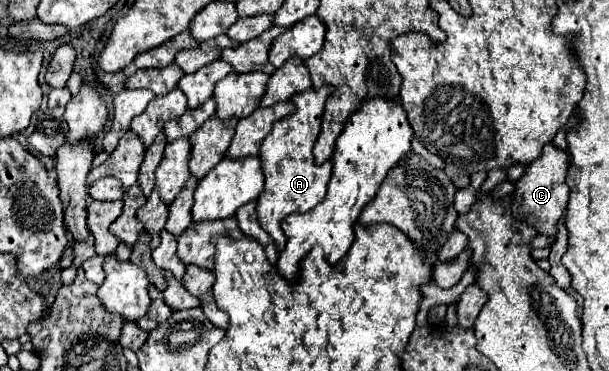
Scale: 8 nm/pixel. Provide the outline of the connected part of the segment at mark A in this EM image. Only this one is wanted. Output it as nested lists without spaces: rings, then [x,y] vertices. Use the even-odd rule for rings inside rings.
[[[324,85],[320,89],[310,87],[308,91],[300,91],[292,95],[290,103],[296,107],[288,119],[280,119],[272,125],[270,135],[264,137],[260,147],[260,165],[264,173],[264,191],[258,197],[258,221],[264,231],[270,233],[276,247],[282,251],[286,237],[280,229],[280,221],[290,213],[308,213],[312,207],[320,203],[326,195],[326,185],[332,171],[332,159],[318,165],[312,155],[314,141],[320,133],[322,113],[324,113],[324,101],[332,93],[332,87]]]

